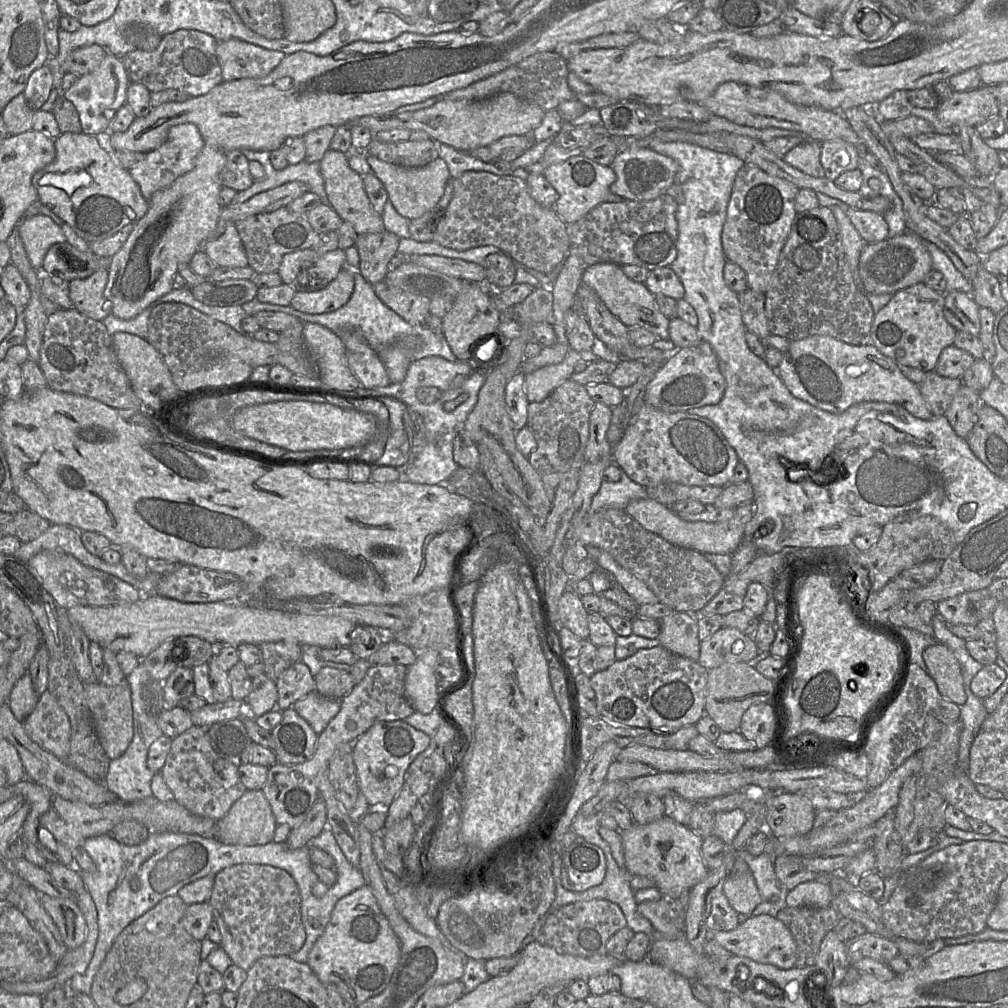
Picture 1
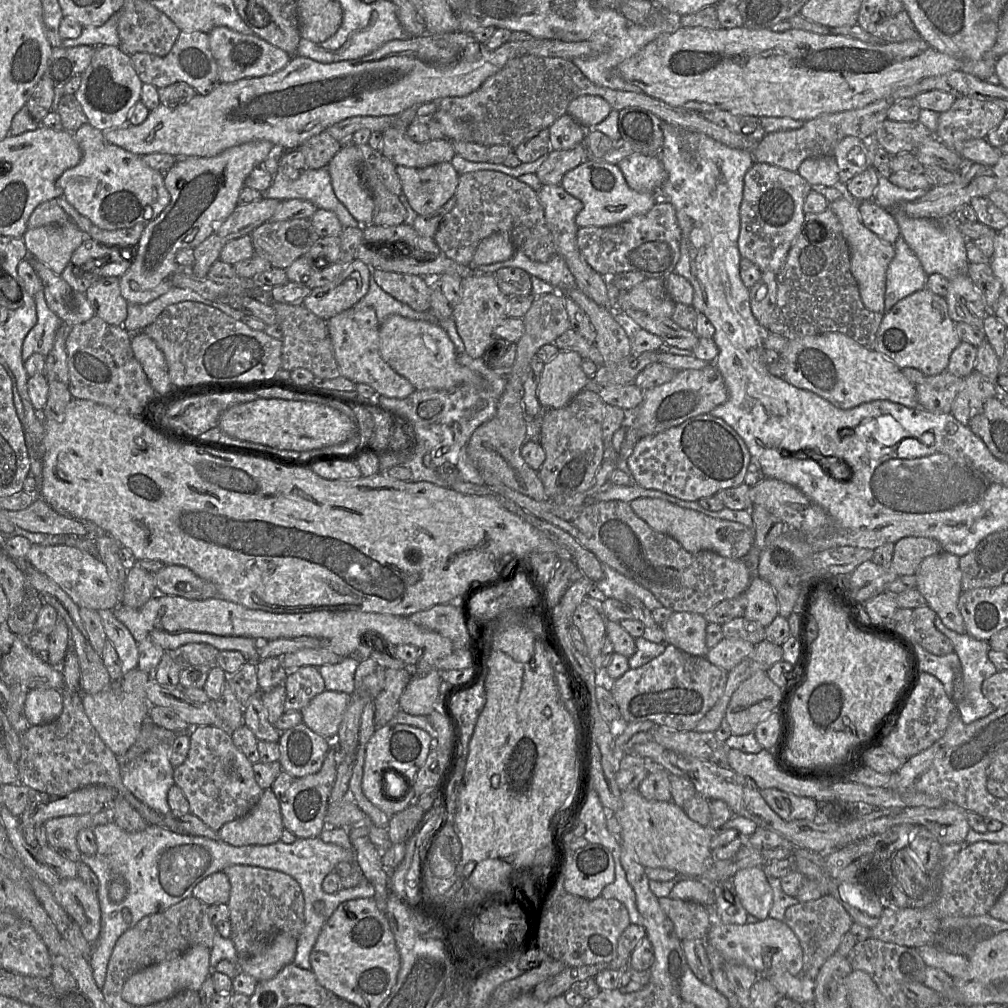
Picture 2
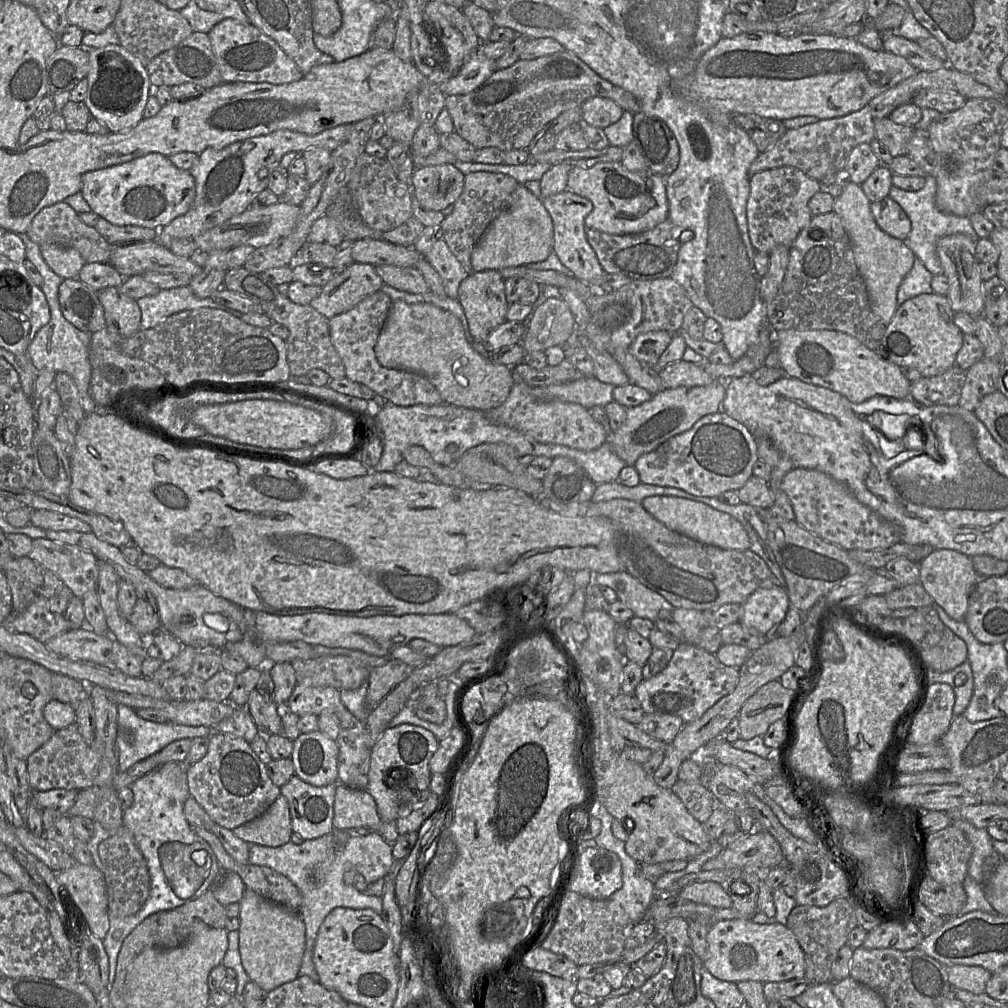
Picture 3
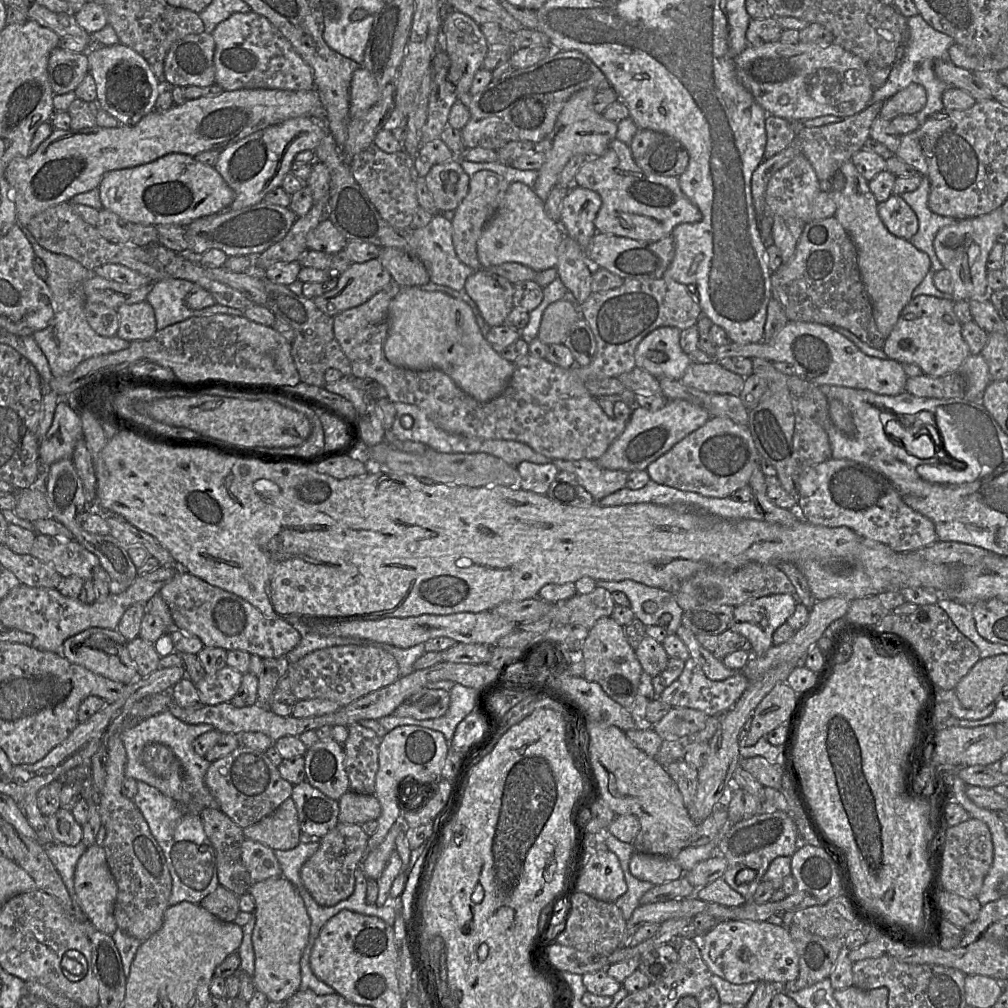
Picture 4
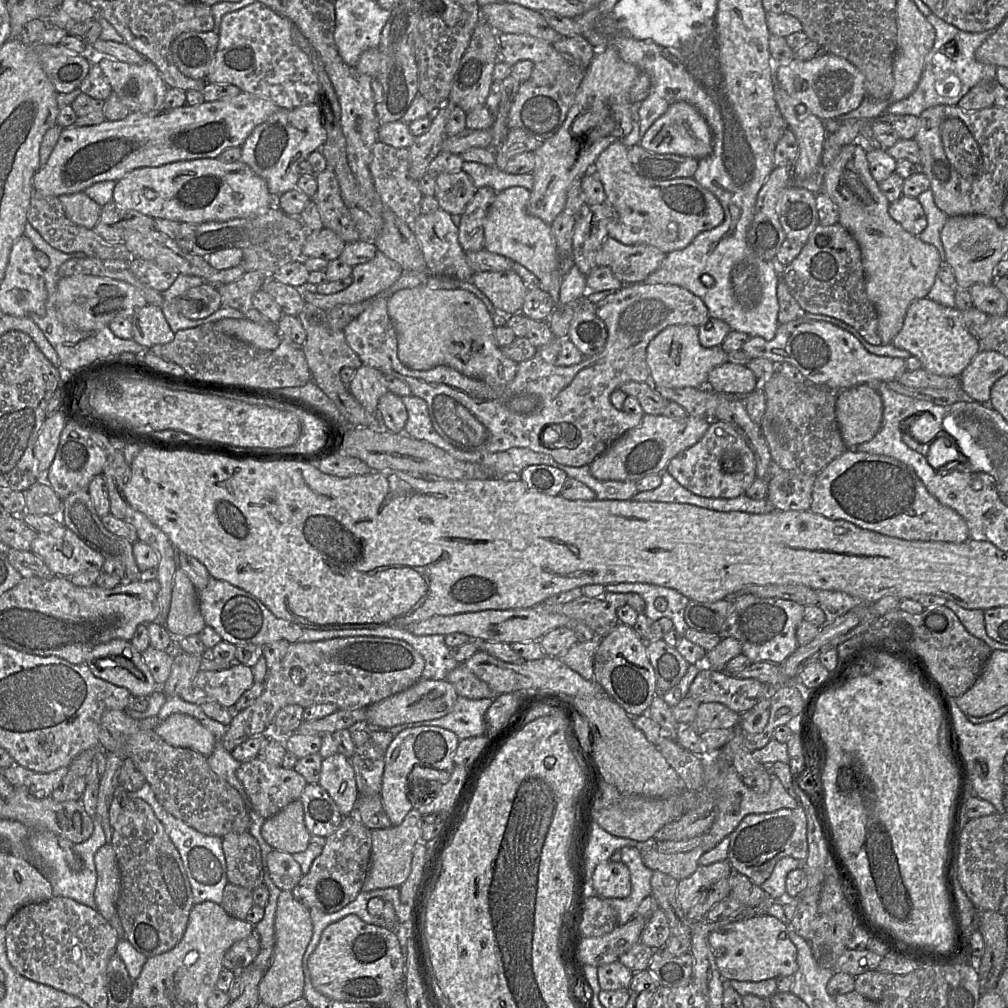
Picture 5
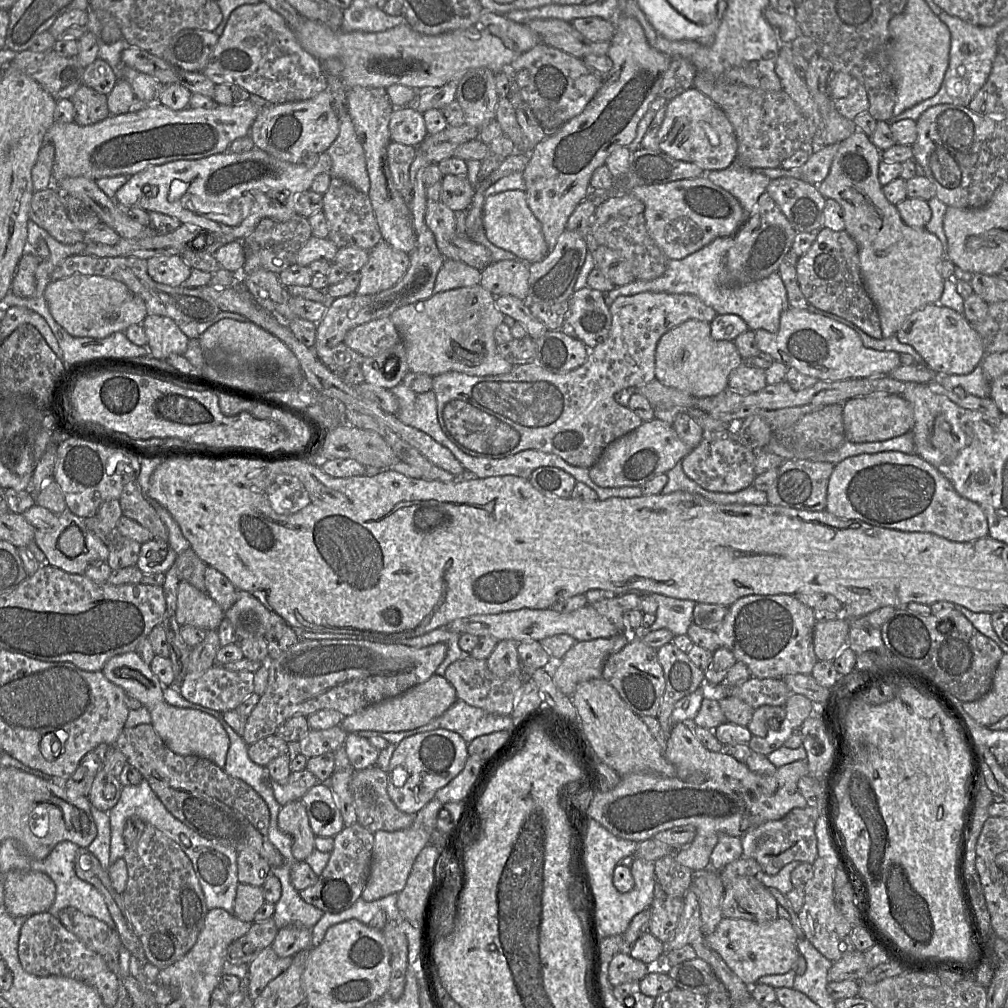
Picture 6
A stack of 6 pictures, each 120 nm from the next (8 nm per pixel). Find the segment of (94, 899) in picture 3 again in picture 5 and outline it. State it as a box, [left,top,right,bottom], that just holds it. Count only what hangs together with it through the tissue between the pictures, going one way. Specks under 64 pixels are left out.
[94,844,121,922]

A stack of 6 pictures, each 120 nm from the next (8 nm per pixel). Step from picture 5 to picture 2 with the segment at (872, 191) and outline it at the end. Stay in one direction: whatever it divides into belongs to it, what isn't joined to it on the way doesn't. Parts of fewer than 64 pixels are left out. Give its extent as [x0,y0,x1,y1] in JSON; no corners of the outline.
[829,196,895,314]

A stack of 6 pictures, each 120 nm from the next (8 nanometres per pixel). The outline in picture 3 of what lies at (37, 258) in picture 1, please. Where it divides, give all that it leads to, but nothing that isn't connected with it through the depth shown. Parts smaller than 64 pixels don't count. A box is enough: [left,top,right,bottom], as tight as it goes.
[39,244,85,279]

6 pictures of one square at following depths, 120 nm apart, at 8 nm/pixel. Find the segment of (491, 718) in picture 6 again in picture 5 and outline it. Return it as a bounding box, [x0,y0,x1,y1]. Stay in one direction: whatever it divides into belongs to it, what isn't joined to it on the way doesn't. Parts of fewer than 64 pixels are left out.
[366,696,493,740]

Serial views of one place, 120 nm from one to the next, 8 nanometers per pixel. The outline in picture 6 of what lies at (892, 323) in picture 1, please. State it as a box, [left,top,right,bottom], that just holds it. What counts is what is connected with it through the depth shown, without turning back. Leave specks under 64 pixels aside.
[896,304,986,375]

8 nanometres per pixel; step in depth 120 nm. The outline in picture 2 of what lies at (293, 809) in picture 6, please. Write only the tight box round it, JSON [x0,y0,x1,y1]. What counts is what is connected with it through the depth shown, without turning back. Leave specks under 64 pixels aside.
[217,789,284,847]

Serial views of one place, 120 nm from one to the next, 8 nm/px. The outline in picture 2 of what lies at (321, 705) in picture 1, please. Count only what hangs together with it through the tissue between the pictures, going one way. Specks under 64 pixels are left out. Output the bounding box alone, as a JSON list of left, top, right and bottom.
[300,690,350,741]

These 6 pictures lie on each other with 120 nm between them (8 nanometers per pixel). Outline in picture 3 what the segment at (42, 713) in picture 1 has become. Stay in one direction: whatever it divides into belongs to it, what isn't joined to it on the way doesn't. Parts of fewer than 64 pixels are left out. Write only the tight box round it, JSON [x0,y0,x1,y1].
[25,723,101,791]

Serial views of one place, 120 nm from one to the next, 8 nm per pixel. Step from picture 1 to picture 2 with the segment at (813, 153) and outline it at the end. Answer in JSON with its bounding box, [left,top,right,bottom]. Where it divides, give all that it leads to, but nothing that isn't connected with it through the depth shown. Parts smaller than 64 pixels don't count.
[798,155,839,187]

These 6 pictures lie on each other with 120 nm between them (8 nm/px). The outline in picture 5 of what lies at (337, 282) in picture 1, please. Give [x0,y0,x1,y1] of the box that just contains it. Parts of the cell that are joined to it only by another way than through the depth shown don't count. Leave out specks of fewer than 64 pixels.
[300,251,401,311]

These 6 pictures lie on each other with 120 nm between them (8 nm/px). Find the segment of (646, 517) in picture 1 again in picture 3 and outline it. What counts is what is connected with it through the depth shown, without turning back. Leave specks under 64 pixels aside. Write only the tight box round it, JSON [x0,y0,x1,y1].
[641,496,750,550]

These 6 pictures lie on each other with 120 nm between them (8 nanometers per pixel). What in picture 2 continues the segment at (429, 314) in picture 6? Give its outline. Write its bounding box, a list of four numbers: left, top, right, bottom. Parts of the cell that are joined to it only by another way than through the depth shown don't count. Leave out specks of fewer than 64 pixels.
[379,315,487,390]

